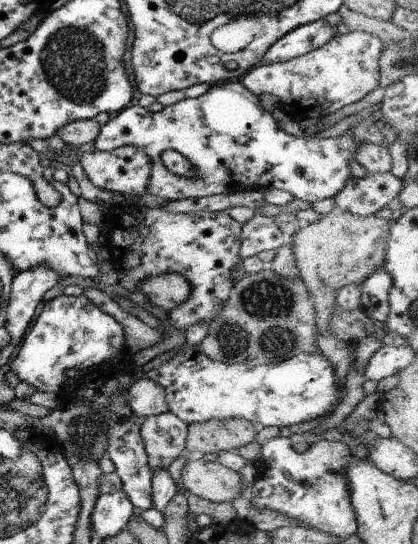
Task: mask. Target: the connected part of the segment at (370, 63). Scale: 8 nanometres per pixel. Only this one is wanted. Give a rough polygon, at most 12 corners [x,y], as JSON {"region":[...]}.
{"region":[[341,30],[239,81],[295,121],[378,86],[381,42]]}

